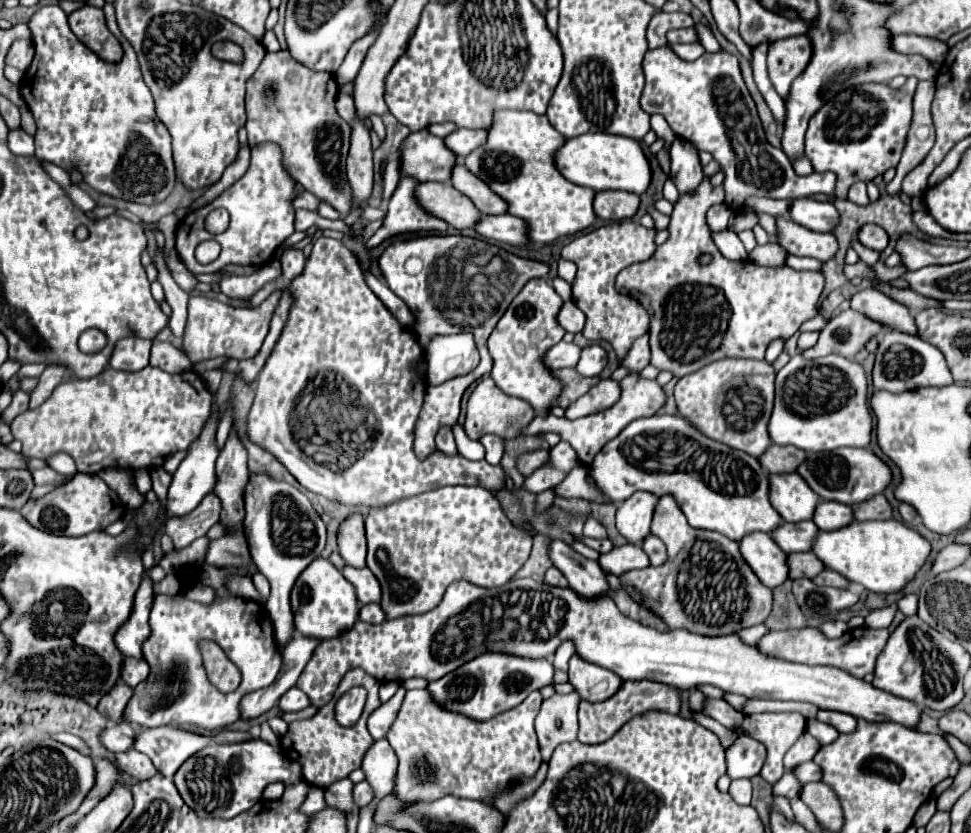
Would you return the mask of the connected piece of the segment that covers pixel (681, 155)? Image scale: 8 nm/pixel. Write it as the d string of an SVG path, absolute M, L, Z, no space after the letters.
M676 138L672 142L672 148L670 148L670 158L672 158L670 176L674 178L678 190L680 192L692 192L704 176L698 148L692 142Z

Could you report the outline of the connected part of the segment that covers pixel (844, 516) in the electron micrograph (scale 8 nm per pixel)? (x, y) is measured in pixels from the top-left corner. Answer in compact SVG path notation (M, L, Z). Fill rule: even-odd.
M820 502L814 512L814 522L820 530L838 530L854 520L854 510L838 502Z

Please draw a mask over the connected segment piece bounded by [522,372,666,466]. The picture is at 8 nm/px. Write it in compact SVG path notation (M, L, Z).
M636 372L630 374L630 376L626 376L626 378L620 382L620 386L622 386L622 396L620 396L620 400L618 400L614 406L610 406L610 408L606 408L606 410L602 410L602 412L598 412L598 414L594 414L594 416L584 416L584 418L578 418L578 420L556 418L556 416L552 416L552 414L546 416L546 418L536 416L536 418L530 422L530 426L526 426L526 432L522 432L522 434L524 434L524 436L534 436L534 434L538 434L538 432L556 432L556 434L560 436L560 440L566 440L566 442L576 450L580 462L582 462L584 466L590 466L592 456L596 456L608 440L612 440L614 436L618 436L618 432L622 432L622 428L624 428L626 424L630 424L630 422L636 420L636 418L644 418L644 416L656 414L656 410L658 410L658 408L664 404L664 400L666 400L666 396L664 396L664 392L662 392L662 388L658 386L656 380L644 380L644 378L642 378L640 374L636 374Z

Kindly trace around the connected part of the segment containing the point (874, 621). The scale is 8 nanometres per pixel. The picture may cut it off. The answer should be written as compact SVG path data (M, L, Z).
M888 606L888 608L880 608L880 610L872 610L868 616L866 616L866 626L868 628L888 628L894 620L894 614L896 614L896 606Z

